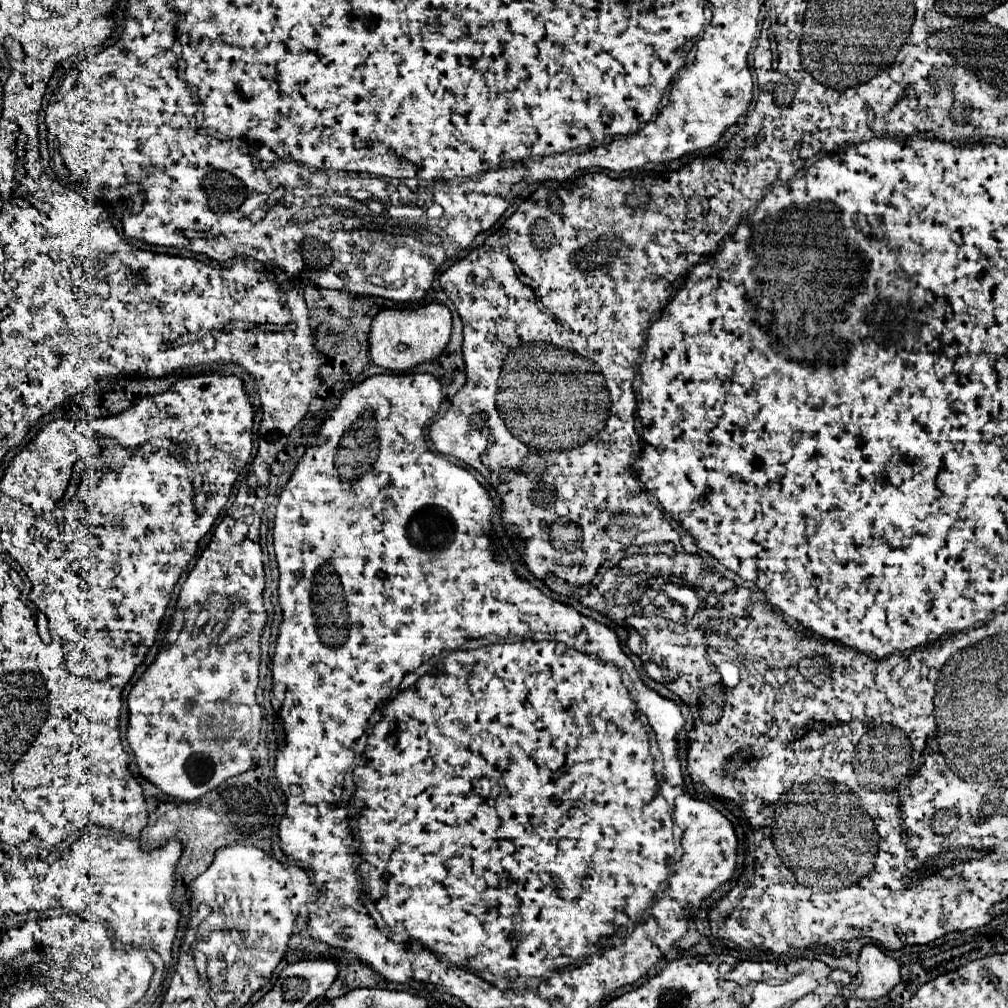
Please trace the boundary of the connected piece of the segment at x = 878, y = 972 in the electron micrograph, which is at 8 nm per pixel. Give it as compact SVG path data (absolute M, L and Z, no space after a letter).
M864 945L858 957L862 983L854 995L858 999L880 999L900 983L900 965L876 945Z

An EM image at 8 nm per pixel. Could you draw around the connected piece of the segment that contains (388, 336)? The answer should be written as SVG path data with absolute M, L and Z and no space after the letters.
M426 303L416 309L382 309L372 319L372 329L368 333L370 357L388 371L408 371L418 363L436 359L444 351L450 333L452 315L442 303Z

